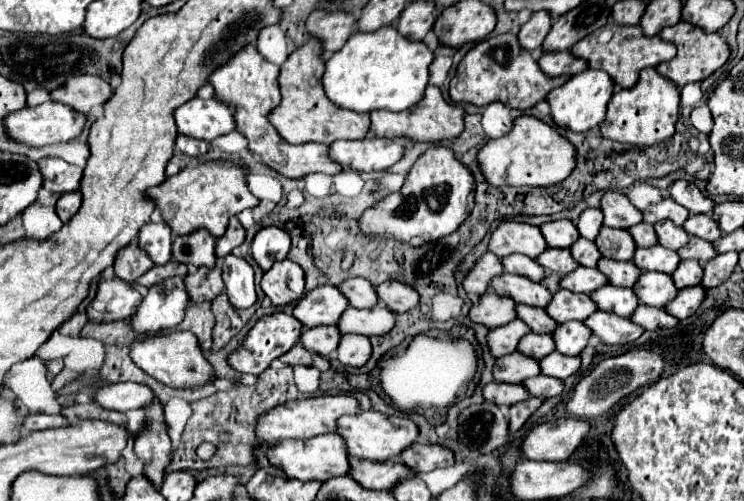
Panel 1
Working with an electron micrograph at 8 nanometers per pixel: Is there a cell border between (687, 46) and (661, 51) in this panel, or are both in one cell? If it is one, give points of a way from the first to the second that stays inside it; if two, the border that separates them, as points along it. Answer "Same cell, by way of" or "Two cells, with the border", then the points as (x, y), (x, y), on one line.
Two cells, with the border (655, 68), (661, 63), (672, 60), (677, 54), (676, 45), (662, 40), (659, 35)

